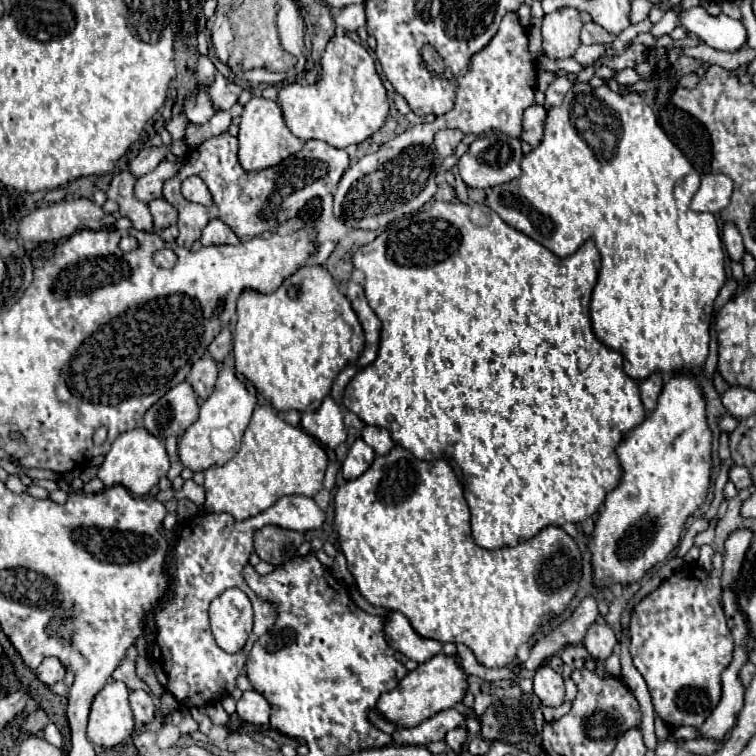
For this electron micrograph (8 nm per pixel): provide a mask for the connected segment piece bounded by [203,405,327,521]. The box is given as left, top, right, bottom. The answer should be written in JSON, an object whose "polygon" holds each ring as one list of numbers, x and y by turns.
{"polygon":[[261,405,253,411,237,455,225,465,205,471,205,509,229,513,235,521,255,517,285,495,317,495,323,489,325,469,327,455,323,447,303,429,285,423,269,405]]}

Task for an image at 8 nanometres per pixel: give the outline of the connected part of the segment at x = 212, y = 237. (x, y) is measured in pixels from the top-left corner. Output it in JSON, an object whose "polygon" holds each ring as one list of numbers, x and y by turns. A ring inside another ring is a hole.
{"polygon":[[211,219,203,229,201,243,203,245,237,245,239,237,221,219]]}

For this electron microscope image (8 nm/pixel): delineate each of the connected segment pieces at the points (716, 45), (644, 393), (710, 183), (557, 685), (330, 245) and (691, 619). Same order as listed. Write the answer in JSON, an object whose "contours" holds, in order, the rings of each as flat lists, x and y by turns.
{"contours":[[[693,7,681,15,681,25,713,49,735,53,747,47,747,31,743,23,723,13,711,17,703,7]],[[655,373,649,379,645,379,639,385,639,389,641,389,641,401,643,401,645,409,651,413,655,409,655,405,657,405,657,399,659,399,661,391,663,391,663,377,659,373]],[[707,173,707,175,703,175,701,187,691,201,691,209,717,215,719,211,723,211,729,205,731,193,733,193,733,183,727,175]],[[543,665,535,671,533,687,535,687,535,695,541,699,543,705,559,707,563,703,563,697,565,697,563,677,555,673,549,665]],[[325,242,318,245,314,254,315,263,318,265,323,265,327,261,329,255,334,251,336,243,334,242]],[[699,567,671,575,637,603,631,637,631,657,647,681,655,713,669,727,701,727,721,699,721,673,735,647,721,607,721,581]]]}

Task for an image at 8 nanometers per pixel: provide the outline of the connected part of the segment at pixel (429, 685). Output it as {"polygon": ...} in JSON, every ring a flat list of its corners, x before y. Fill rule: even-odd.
{"polygon":[[435,655,425,663,419,663,417,669,409,671,395,689,383,693,377,701,377,711,391,723,395,723,401,729,411,729,423,723,425,719,433,717,435,713,443,709,451,709,457,701,463,699,467,683,465,673,459,667,459,663,453,657,447,655]]}

